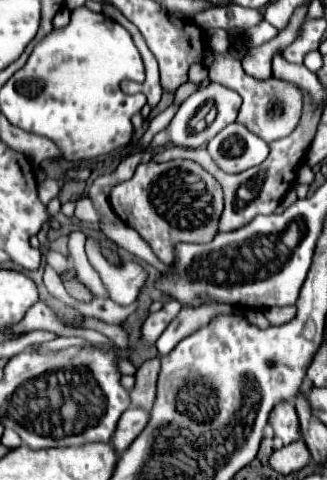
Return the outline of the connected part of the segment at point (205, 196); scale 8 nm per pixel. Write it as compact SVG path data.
M185 159L159 165L139 165L133 179L113 187L109 201L121 221L133 227L165 265L171 265L173 261L175 243L211 241L217 235L217 225L223 211L221 185L195 161Z

